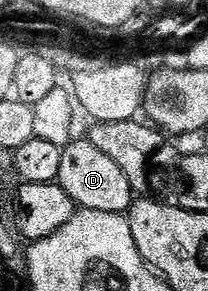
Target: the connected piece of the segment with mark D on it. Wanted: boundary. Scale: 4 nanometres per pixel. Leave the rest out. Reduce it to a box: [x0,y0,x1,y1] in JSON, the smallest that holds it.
[56,137,134,215]

